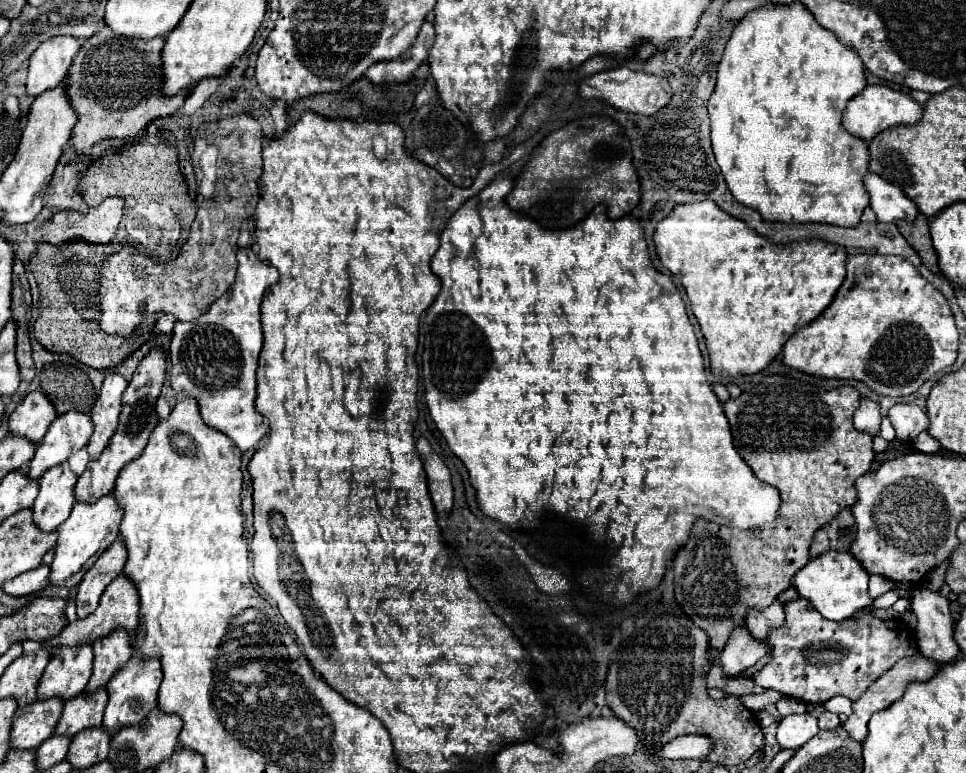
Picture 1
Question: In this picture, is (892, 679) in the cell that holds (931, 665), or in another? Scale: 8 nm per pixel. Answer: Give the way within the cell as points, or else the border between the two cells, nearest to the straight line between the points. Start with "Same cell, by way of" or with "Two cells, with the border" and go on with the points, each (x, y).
Same cell, by way of (912, 671)

